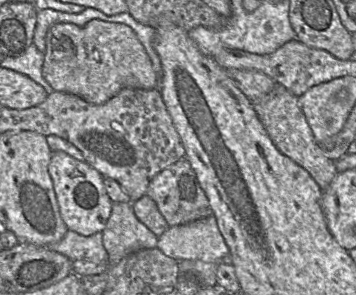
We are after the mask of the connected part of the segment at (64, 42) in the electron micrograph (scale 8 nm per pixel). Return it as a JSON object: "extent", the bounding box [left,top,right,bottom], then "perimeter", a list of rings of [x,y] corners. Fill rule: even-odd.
{"extent":[42,19,159,104],"perimeter":[[[93,19],[83,26],[56,23],[46,33],[42,65],[44,79],[56,92],[81,97],[90,104],[105,103],[124,88],[159,88],[159,74],[132,28]]]}

